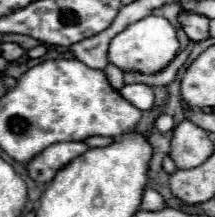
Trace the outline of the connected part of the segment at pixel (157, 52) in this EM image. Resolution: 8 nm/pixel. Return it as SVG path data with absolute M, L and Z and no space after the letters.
M146 16L112 38L108 60L110 64L118 66L122 72L156 74L172 62L172 58L178 54L178 48L180 42L176 36L176 28L170 24L170 20L166 20L164 16Z

